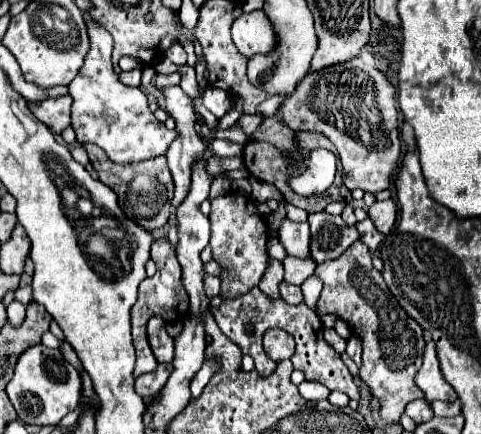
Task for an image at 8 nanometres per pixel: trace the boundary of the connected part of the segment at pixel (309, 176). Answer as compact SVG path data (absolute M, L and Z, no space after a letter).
M314 149L310 153L306 171L302 171L300 175L294 175L290 179L290 187L298 193L298 195L320 195L326 193L328 187L334 181L334 173L336 173L336 157L334 153L326 151L326 149Z

